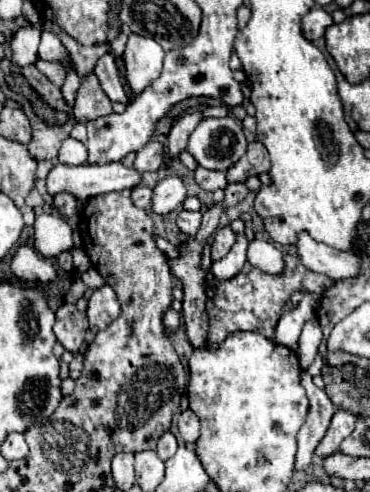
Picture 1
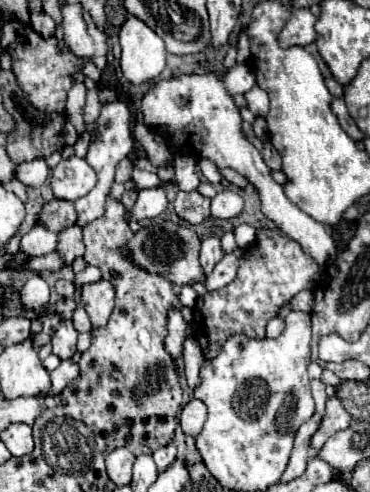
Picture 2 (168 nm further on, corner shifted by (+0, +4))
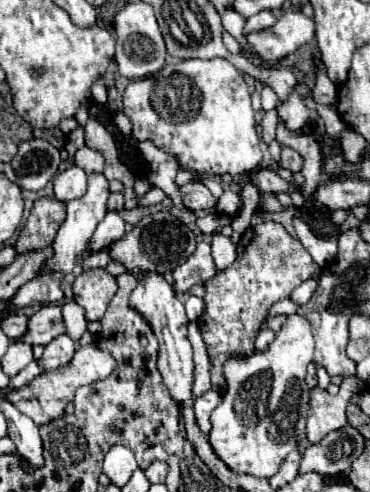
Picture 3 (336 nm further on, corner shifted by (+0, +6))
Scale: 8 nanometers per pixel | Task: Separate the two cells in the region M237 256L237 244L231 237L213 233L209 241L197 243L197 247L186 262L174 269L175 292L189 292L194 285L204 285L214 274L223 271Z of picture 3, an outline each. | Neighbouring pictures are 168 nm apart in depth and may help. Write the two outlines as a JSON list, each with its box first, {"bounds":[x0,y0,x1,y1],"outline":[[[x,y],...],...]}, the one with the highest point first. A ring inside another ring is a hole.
[{"bounds":[209,232,237,271],"outline":[[[216,232],[209,237],[209,241],[212,258],[219,271],[223,271],[234,263],[237,256],[237,244],[234,244],[231,237]]]},{"bounds":[174,241,219,292],"outline":[[[210,241],[197,243],[197,247],[186,262],[174,269],[175,292],[189,292],[194,285],[204,285],[219,272],[212,258]]]}]

